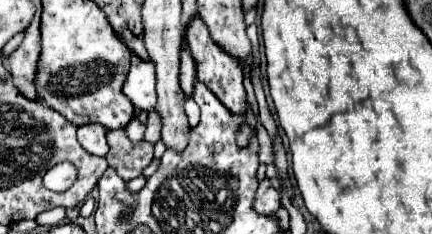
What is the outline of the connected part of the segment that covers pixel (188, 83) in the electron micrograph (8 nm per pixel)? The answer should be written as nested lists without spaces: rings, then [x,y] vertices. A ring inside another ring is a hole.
[[[183,49],[181,51],[181,89],[185,95],[193,93],[193,83],[195,83],[195,63],[191,55]]]

